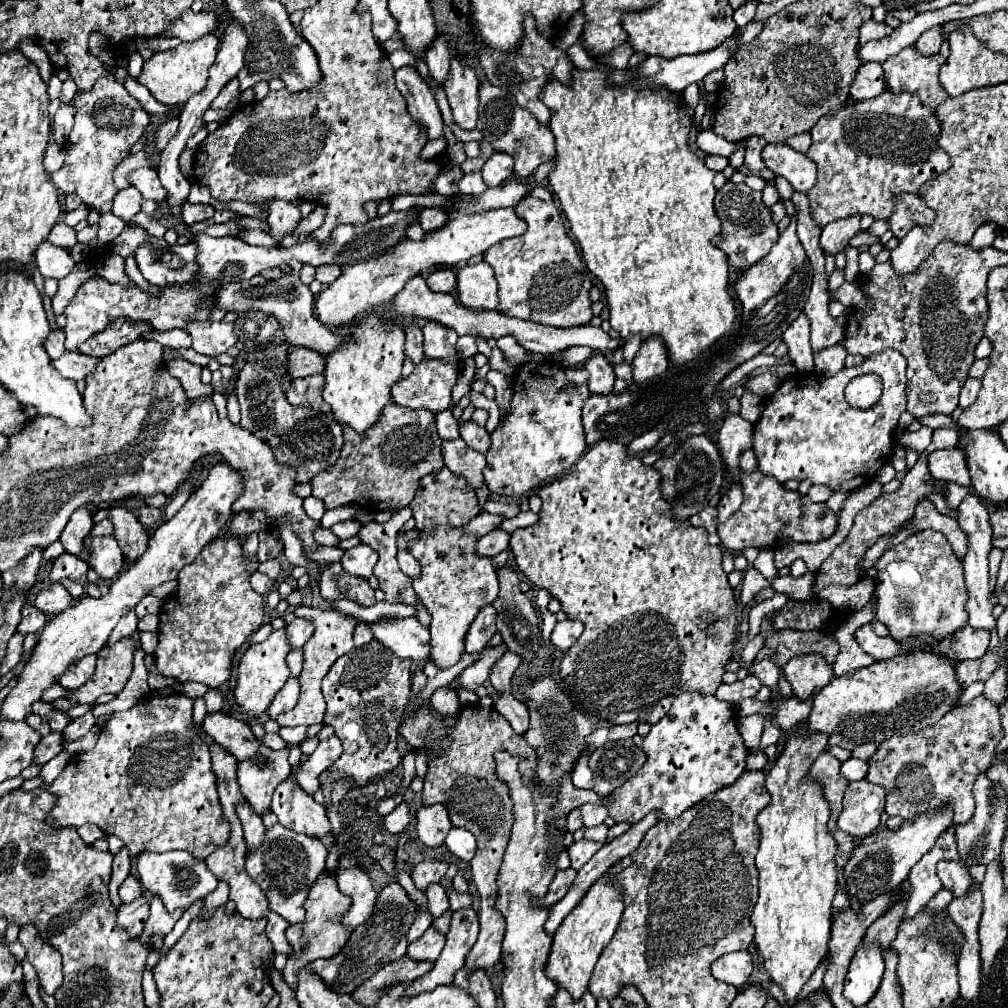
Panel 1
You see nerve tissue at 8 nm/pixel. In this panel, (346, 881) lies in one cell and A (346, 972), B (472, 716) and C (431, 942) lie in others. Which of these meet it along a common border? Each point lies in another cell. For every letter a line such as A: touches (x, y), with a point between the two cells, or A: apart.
A: touches (370, 914)
B: apart
C: apart

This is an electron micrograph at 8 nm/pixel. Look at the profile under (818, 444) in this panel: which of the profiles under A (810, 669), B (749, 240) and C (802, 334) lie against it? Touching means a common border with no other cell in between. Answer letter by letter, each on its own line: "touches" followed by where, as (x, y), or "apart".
A: apart
B: apart
C: touches (805, 371)

